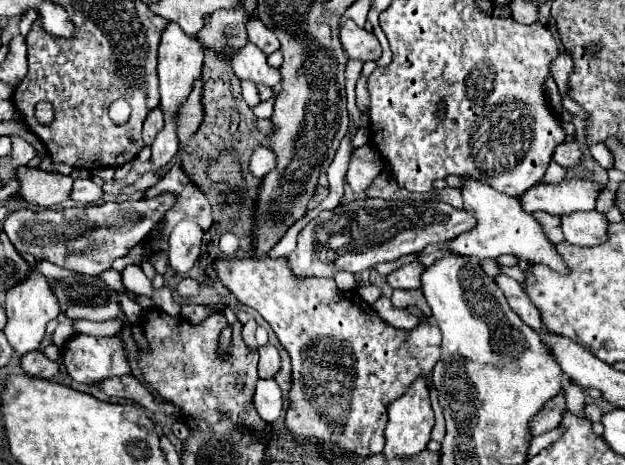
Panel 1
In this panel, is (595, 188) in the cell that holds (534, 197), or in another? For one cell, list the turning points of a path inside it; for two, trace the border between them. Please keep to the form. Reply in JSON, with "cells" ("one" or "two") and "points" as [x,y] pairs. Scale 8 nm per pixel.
{"cells":"one","points":[[535,203]]}

